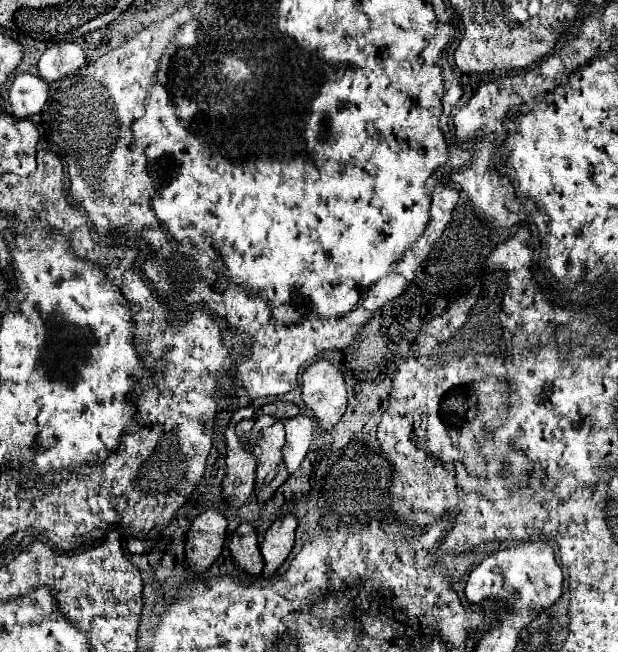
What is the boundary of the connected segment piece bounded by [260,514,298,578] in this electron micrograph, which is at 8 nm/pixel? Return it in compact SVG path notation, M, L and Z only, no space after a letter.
M294 514L280 516L264 534L264 540L260 544L262 556L264 556L264 570L262 576L268 578L276 572L276 568L286 560L294 546L294 532L296 532L298 520Z

